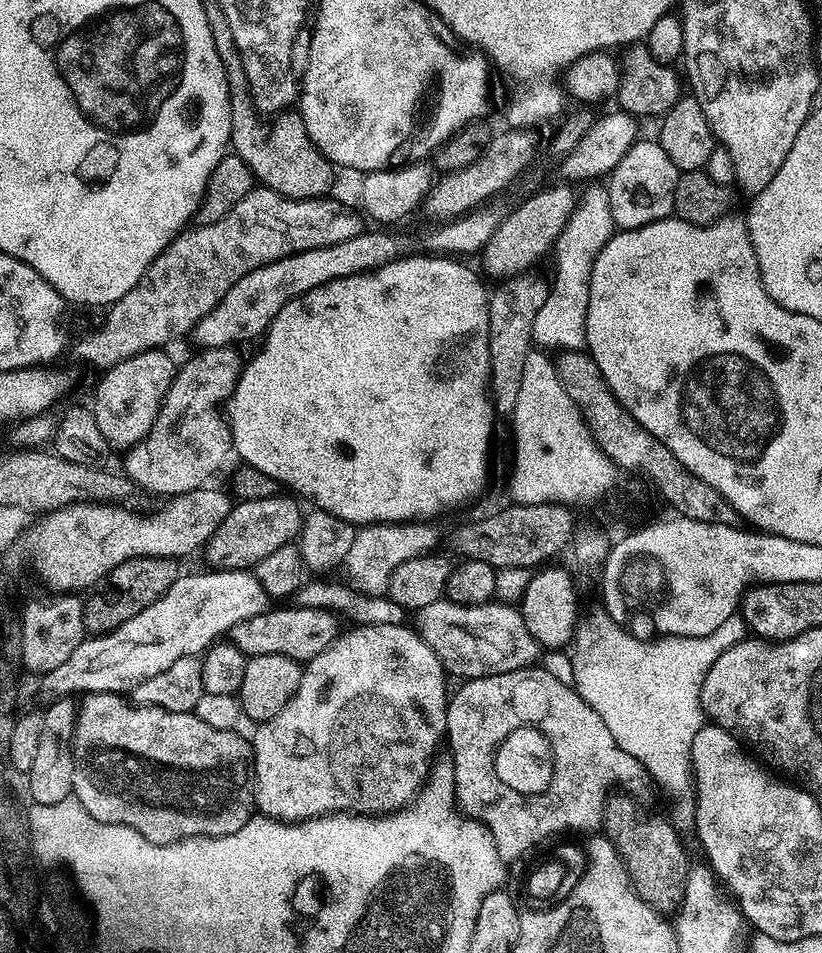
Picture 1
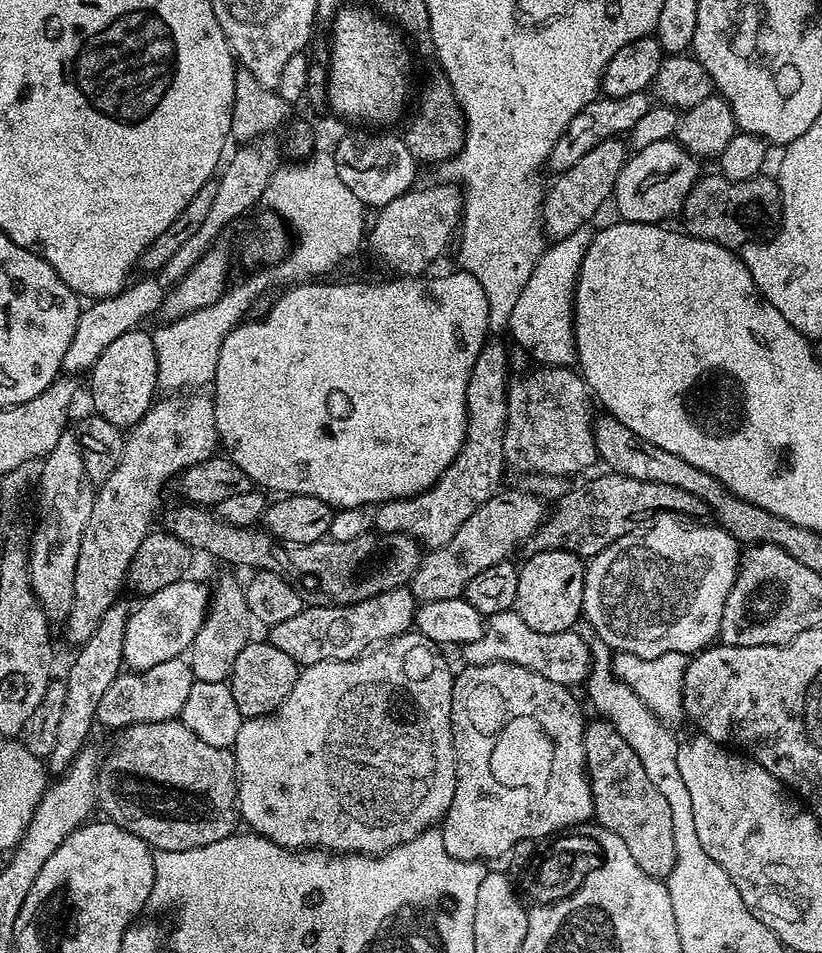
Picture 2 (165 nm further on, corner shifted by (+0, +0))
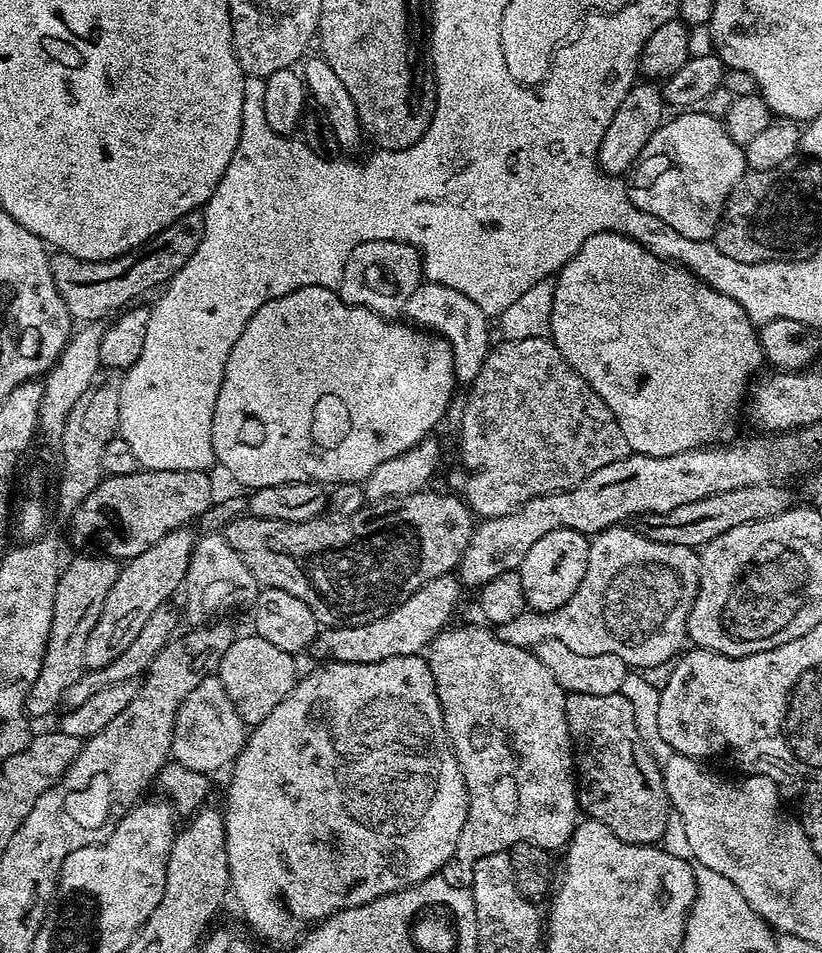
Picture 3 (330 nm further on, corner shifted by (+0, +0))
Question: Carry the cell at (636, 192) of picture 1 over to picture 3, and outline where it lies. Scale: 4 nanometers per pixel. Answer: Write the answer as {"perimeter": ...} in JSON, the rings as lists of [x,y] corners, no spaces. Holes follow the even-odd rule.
{"perimeter":[[[684,110],[676,114],[673,120],[672,117],[665,119],[650,142],[646,142],[640,159],[631,169],[632,180],[627,181],[628,197],[634,206],[638,206],[638,210],[654,214],[654,218],[662,218],[662,222],[666,222],[666,226],[671,226],[673,230],[678,230],[678,234],[691,240],[712,240],[730,190],[738,186],[745,171],[743,147],[734,142],[734,138],[730,138],[723,119],[711,117],[701,110]]]}

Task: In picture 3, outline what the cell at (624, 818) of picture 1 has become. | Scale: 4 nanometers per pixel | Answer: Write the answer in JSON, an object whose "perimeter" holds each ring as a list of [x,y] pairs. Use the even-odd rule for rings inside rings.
{"perimeter":[[[570,692],[564,698],[564,720],[572,735],[579,811],[602,822],[622,842],[659,845],[670,811],[662,764],[638,734],[628,699],[621,692]]]}

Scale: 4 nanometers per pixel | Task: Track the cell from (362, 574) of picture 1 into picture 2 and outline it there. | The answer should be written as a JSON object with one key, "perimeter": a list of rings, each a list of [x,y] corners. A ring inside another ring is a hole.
{"perimeter":[[[492,338],[485,341],[483,350],[475,359],[474,370],[470,374],[467,384],[467,412],[468,422],[464,437],[464,446],[460,448],[453,463],[441,474],[435,484],[431,484],[424,492],[417,496],[407,496],[401,500],[388,500],[379,505],[374,512],[374,528],[377,533],[391,534],[397,532],[403,536],[410,536],[425,549],[441,548],[461,528],[462,523],[477,512],[497,491],[502,472],[506,470],[504,462],[505,420],[508,417],[508,385],[510,383],[509,349]]]}

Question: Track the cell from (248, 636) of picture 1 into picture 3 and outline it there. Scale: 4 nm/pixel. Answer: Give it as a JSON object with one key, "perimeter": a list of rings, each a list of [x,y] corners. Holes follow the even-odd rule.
{"perimeter":[[[455,575],[434,578],[405,596],[395,608],[389,608],[383,616],[367,620],[364,624],[321,627],[311,642],[310,652],[313,652],[320,662],[351,664],[369,664],[395,656],[415,656],[423,653],[432,641],[449,627],[448,619],[460,600],[460,591],[462,585]]]}

